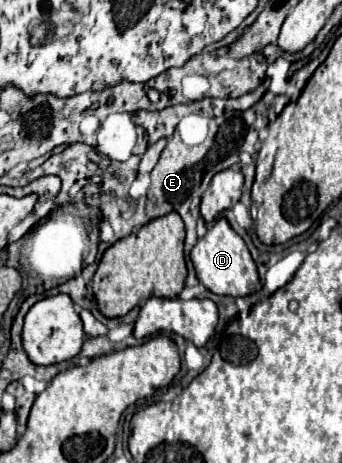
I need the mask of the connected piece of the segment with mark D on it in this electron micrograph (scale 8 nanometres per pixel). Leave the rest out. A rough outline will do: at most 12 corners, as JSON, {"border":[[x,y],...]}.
{"border":[[224,217],[190,253],[216,295],[262,289],[244,239]]}

